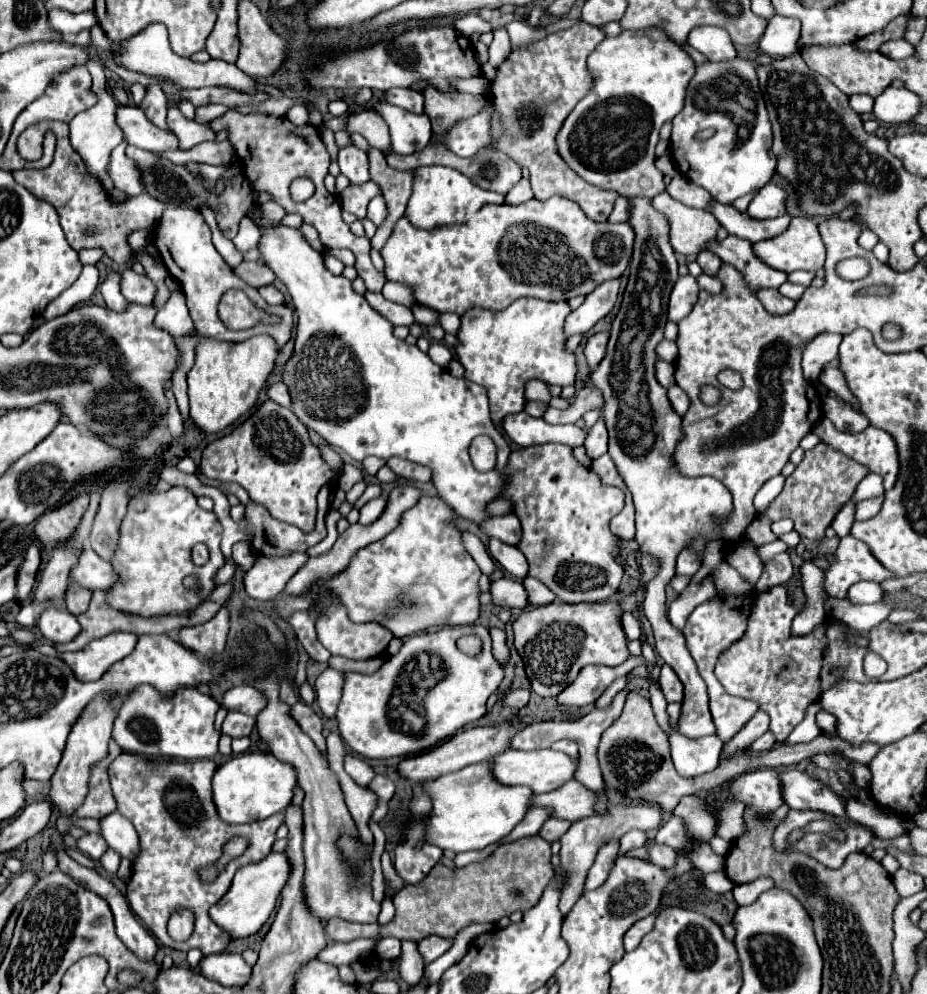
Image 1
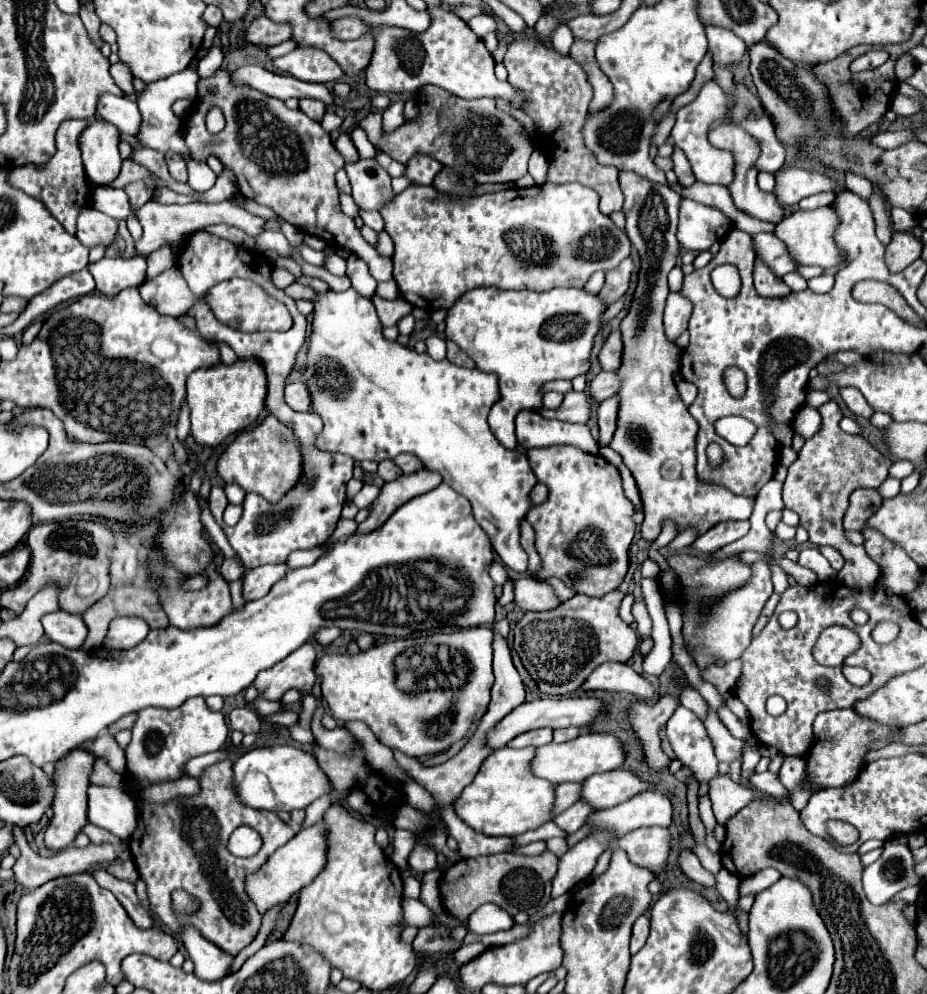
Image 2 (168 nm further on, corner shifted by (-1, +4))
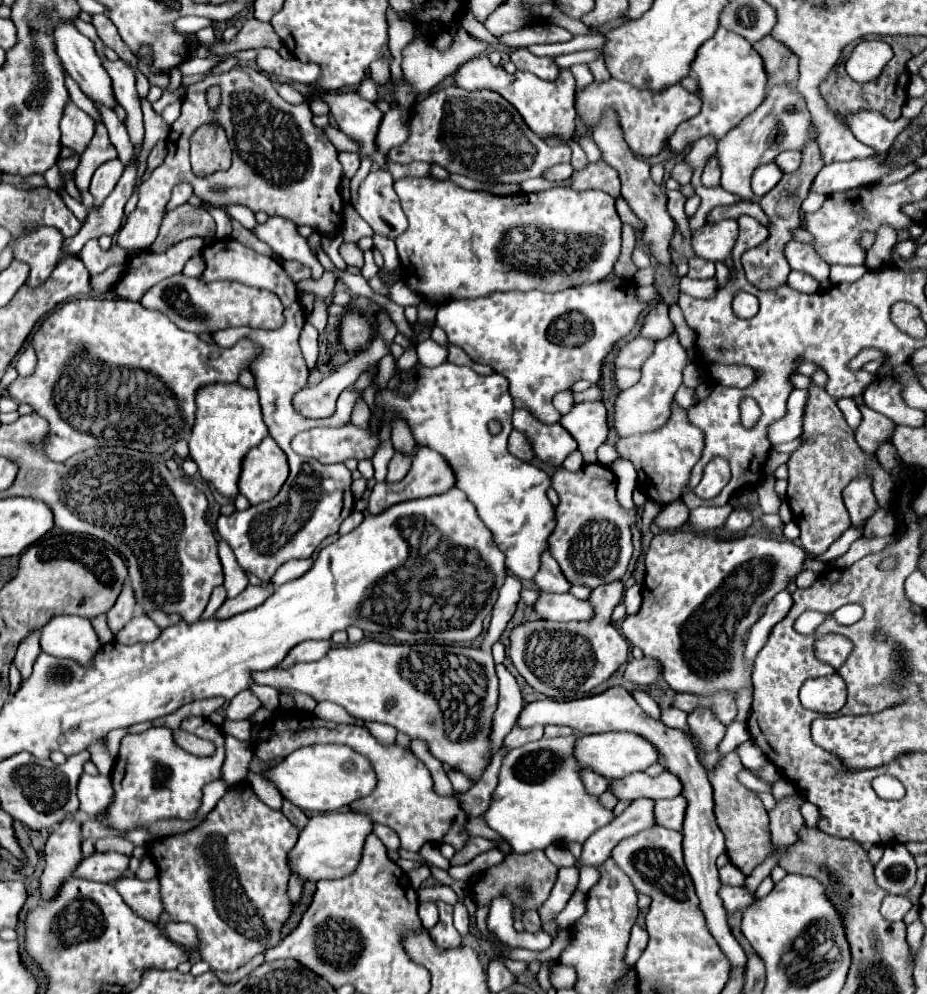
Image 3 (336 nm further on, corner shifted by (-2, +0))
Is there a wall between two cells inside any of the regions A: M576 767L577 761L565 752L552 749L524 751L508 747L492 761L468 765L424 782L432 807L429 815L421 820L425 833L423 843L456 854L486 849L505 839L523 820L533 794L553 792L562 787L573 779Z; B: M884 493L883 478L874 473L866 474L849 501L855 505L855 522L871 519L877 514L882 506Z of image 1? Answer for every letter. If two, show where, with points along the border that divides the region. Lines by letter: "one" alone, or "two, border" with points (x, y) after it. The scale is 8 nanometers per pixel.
A: two, border (491, 761), (490, 772), (496, 780), (505, 785), (525, 785), (533, 793)
B: two, border (882, 496), (866, 498), (855, 505)

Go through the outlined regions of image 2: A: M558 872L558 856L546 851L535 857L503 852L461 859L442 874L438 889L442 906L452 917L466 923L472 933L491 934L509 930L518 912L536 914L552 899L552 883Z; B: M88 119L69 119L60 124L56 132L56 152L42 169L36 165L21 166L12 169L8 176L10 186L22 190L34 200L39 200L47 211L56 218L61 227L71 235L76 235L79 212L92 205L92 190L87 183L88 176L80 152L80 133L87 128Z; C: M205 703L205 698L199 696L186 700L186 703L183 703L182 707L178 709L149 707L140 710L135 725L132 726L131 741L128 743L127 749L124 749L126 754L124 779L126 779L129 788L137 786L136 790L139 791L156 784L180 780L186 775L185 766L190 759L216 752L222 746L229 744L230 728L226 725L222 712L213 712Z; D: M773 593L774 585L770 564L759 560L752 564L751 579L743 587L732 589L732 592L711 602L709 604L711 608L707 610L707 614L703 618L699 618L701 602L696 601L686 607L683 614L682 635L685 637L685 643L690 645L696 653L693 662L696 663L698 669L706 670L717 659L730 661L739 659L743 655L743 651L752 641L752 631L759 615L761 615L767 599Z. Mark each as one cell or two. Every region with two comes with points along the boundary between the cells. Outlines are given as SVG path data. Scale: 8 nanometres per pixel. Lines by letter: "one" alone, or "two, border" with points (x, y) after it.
A: two, border (512, 917), (498, 904), (487, 902), (477, 907), (468, 916), (466, 923)
B: one
C: one
D: one

